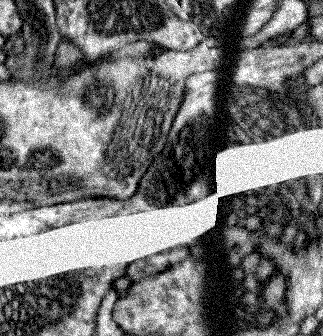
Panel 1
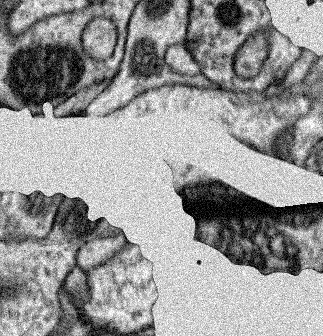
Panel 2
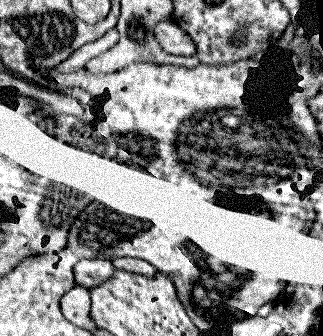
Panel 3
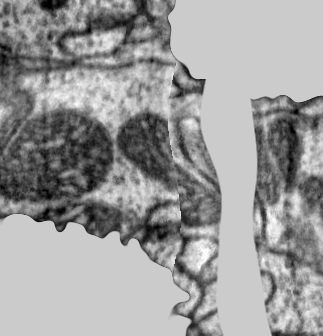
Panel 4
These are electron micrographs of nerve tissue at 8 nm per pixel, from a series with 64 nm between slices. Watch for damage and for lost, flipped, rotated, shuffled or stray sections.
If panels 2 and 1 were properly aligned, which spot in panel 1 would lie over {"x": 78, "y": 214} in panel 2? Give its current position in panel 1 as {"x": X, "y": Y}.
{"x": 155, "y": 186}

